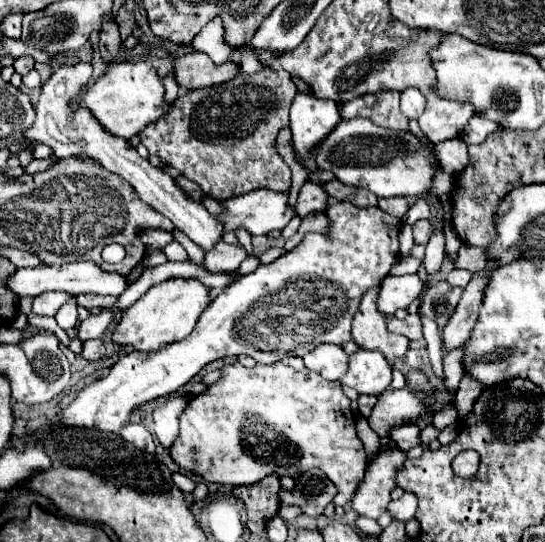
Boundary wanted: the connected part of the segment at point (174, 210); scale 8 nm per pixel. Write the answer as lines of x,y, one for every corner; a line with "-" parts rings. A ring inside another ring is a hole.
90,63
62,65
58,71
54,71
52,77
42,85
42,95
36,105
36,121
32,127
24,129
22,135
48,145
58,159
70,155
86,155
96,159
104,169
114,171
120,177
126,177
126,181
130,181
130,185
136,189
142,201
158,209
158,213
166,215
174,223
174,227
184,231
196,245
200,245
202,249
212,249
220,241
222,223
214,215
210,215
202,203
192,203
190,197
186,197
186,193
182,193
174,185
174,179
170,175
162,173
158,167
152,167
148,159
140,157
138,151
128,145
128,141
104,133
104,129
98,125
98,121
94,121
94,117
90,117
90,113
82,109
78,113
70,113
70,99
74,99
78,93
82,93
82,89
86,89
90,75

